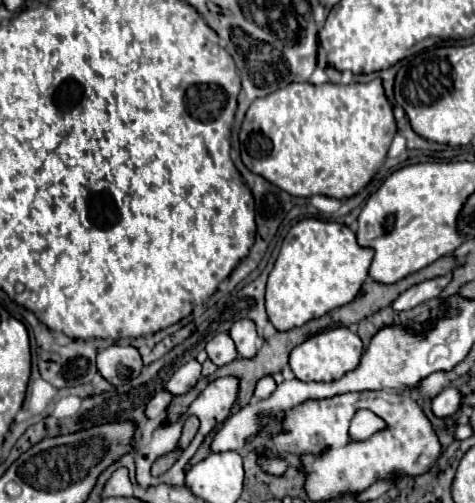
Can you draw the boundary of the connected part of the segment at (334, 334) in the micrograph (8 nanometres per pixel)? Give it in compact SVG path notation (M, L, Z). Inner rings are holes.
M341 326L341 328L331 328L321 334L315 334L315 336L307 338L303 344L295 346L289 356L289 366L295 374L295 378L299 378L303 382L311 382L311 380L333 382L359 366L361 352L363 352L363 344L361 344L359 336L353 334L349 328Z

